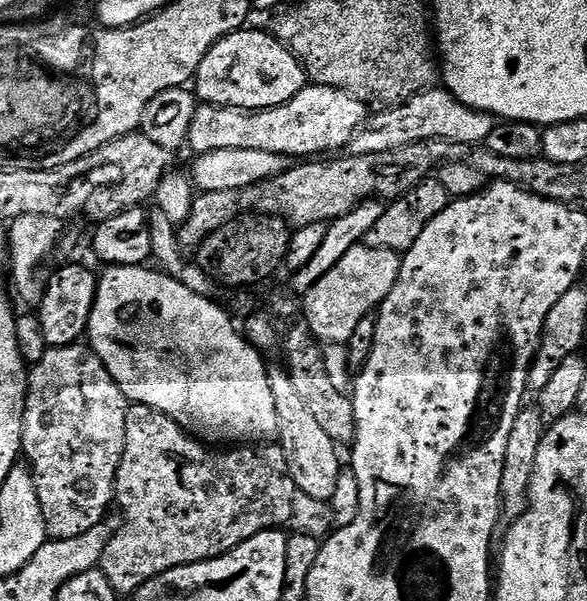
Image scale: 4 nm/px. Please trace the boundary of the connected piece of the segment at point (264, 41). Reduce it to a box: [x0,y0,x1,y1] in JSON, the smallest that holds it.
[195,31,307,110]

